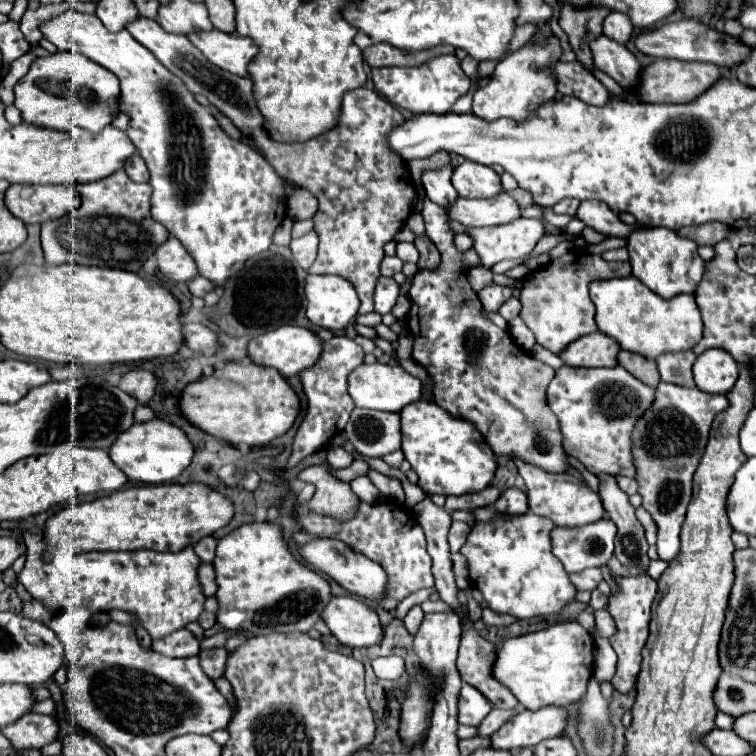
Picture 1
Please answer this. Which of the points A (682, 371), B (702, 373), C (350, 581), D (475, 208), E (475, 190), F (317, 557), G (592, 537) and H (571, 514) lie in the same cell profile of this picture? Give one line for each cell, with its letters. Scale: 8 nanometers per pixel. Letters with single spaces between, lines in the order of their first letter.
A
B
C F
D
E
G
H

